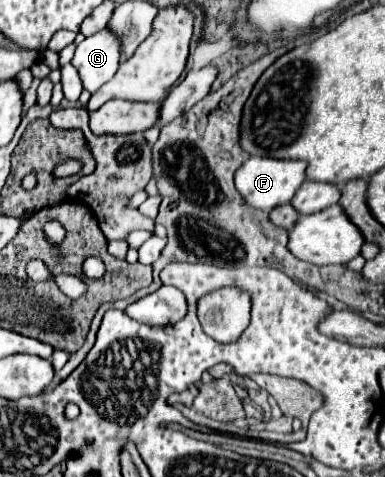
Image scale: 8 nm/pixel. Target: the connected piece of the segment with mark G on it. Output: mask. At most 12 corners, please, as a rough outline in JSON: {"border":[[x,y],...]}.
{"border":[[110,30],[78,44],[72,64],[94,94],[118,70],[118,38]]}

